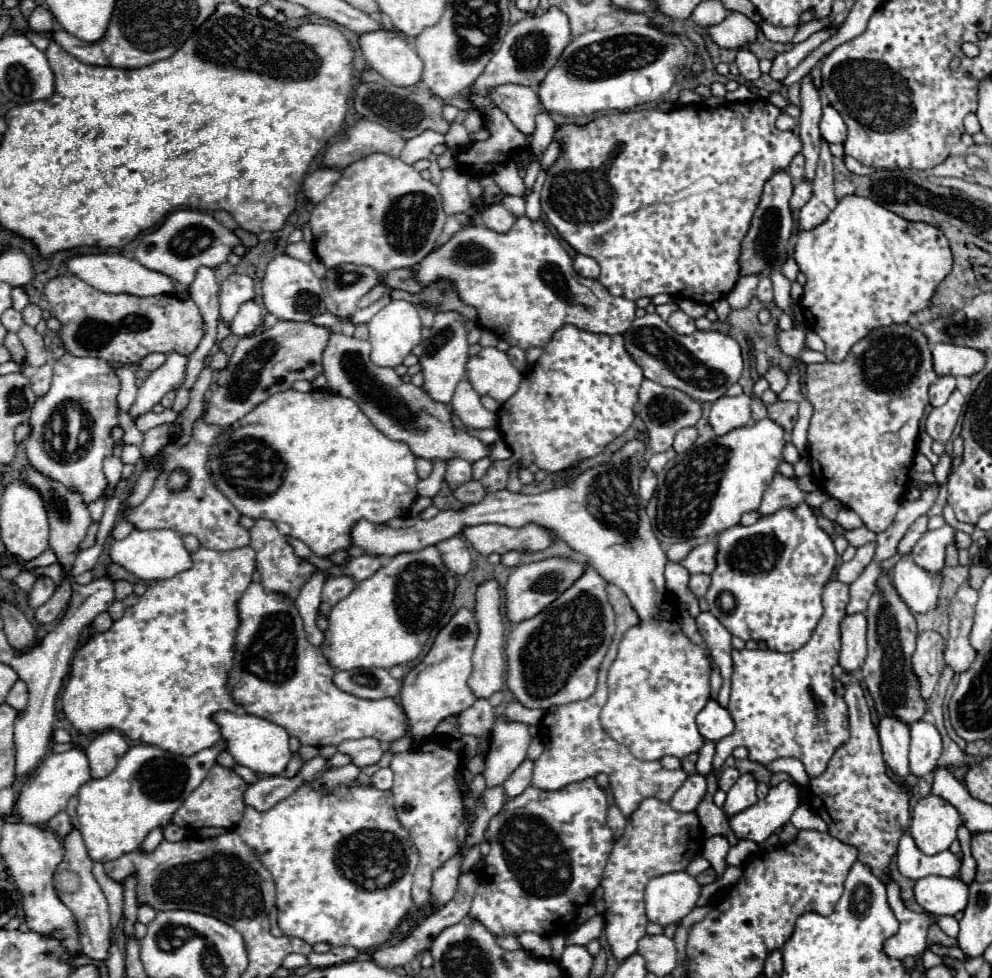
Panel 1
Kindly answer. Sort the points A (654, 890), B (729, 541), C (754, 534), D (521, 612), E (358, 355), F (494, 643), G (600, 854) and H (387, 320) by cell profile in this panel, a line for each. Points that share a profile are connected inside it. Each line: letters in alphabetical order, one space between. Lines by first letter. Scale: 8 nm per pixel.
A
B C
D
E
F
G
H

